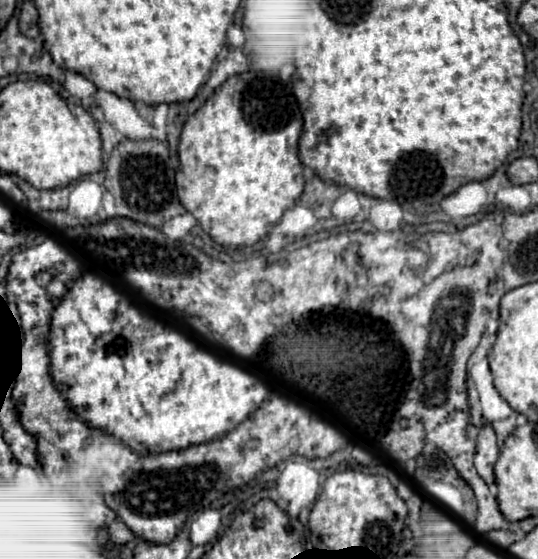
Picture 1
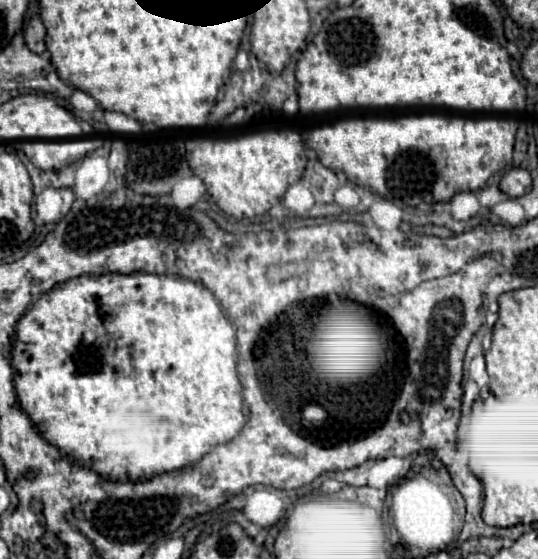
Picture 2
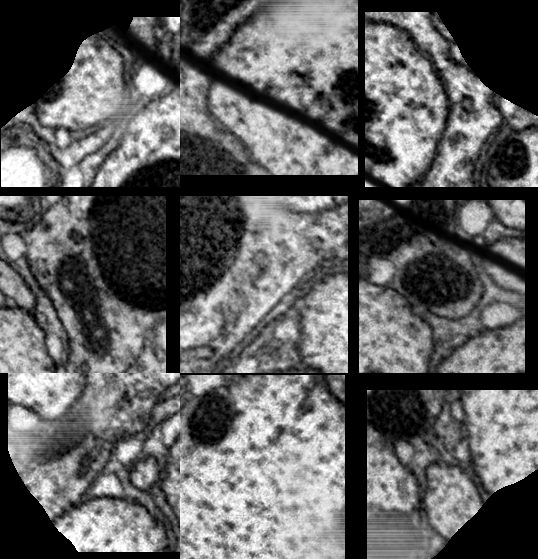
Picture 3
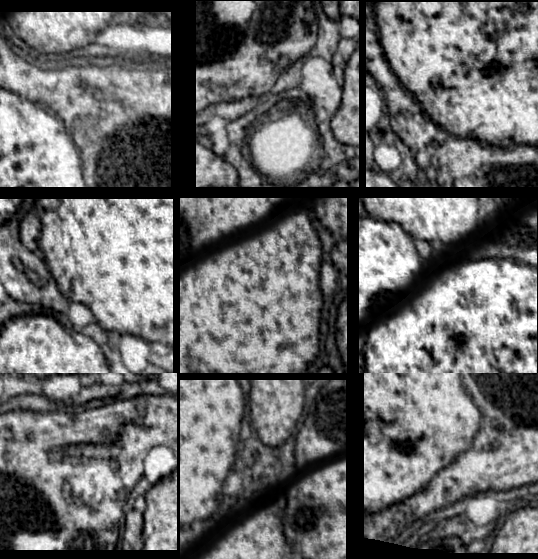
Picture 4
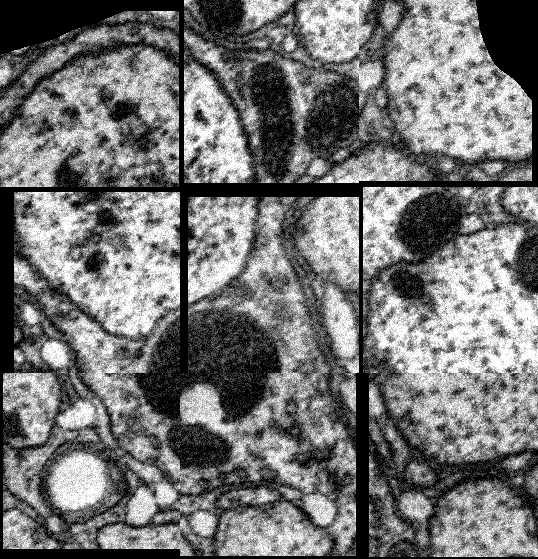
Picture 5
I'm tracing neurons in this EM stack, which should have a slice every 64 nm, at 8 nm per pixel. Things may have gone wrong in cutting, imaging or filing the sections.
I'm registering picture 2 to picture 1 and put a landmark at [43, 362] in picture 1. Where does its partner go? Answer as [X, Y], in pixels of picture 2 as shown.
[14, 373]

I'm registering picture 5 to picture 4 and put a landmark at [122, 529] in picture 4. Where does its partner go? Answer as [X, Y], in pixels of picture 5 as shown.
[243, 487]

